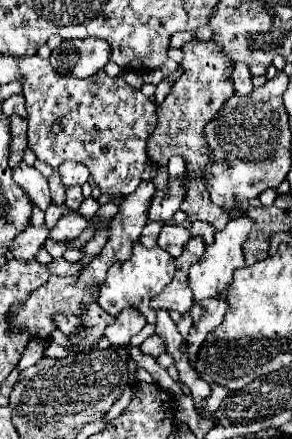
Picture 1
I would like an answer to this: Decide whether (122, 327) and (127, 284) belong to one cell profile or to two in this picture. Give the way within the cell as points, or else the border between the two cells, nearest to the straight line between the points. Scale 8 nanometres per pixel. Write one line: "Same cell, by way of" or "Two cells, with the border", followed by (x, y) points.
Two cells, with the border (115, 316), (121, 314), (123, 310), (133, 309), (141, 311), (141, 314), (146, 318), (147, 322)

